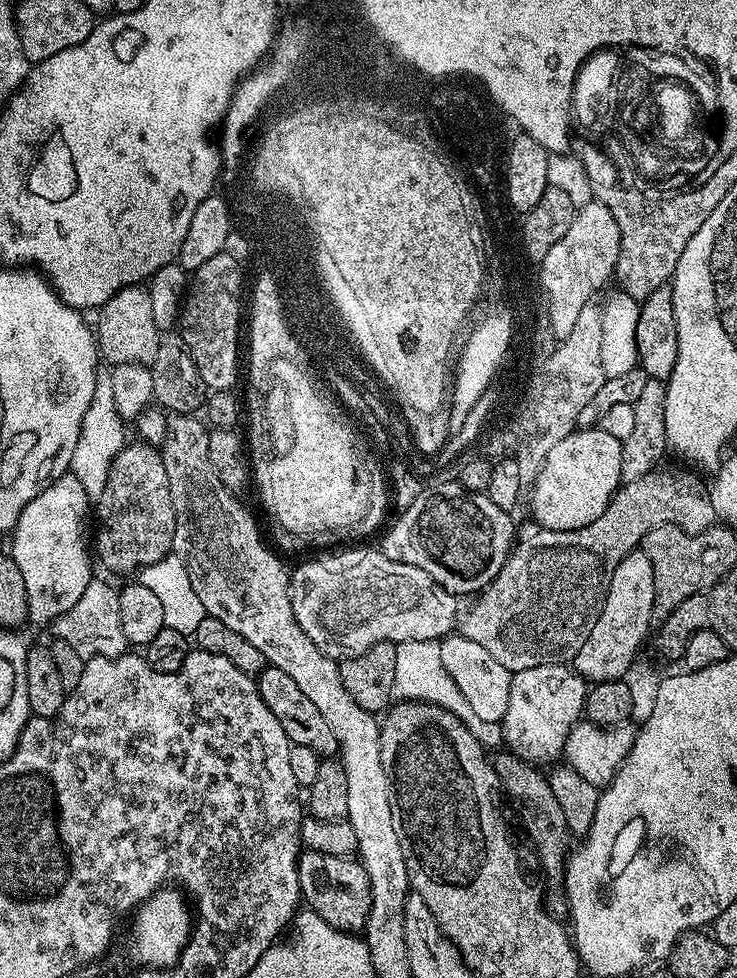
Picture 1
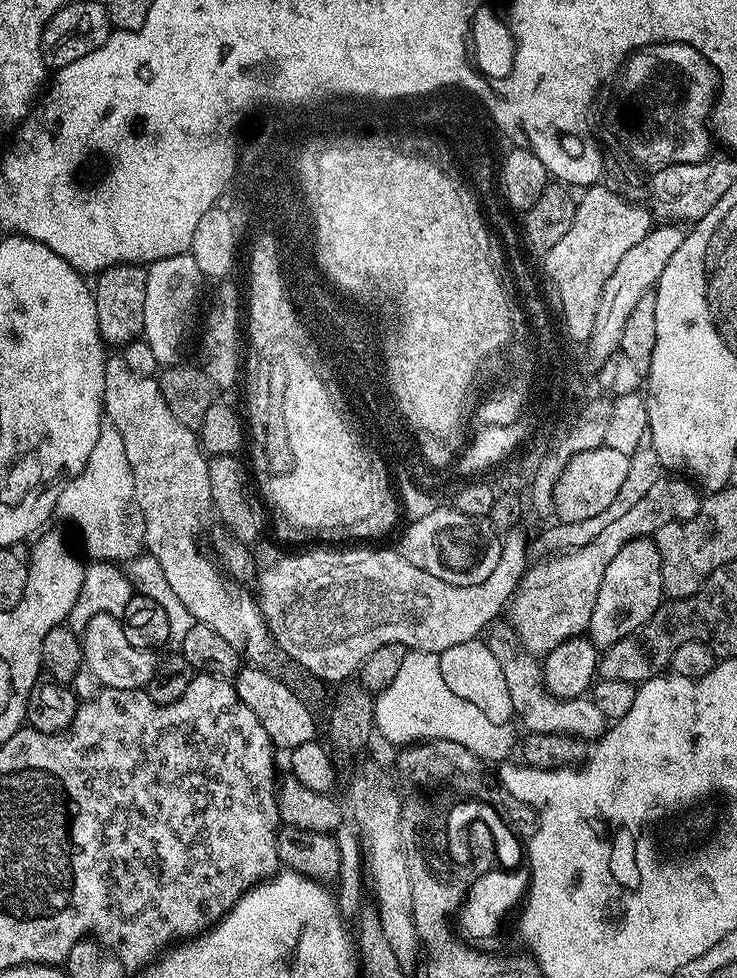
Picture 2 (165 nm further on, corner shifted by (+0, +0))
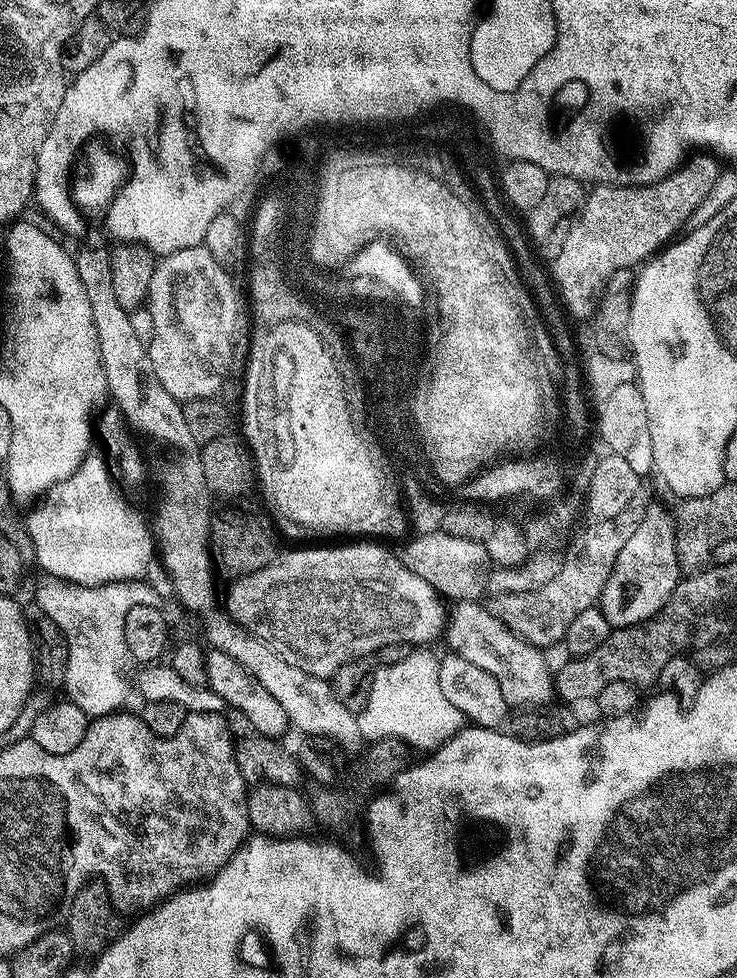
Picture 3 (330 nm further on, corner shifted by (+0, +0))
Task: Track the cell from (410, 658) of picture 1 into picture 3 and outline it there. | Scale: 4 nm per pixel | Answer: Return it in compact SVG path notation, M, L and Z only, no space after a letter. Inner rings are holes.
M416 648L409 651L402 662L377 667L367 706L357 713L359 732L365 741L393 737L413 749L429 752L455 736L465 725L464 715L447 701L438 683L439 657L428 651Z

